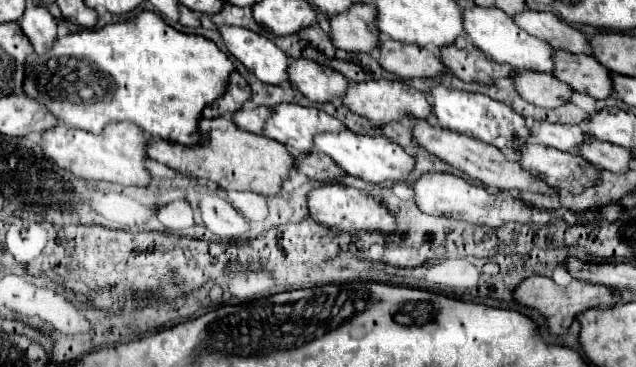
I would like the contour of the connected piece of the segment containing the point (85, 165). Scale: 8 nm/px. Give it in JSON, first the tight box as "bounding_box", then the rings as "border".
{"bounding_box":[40,122,152,186],"border":[[[114,122],[106,126],[102,134],[92,134],[86,130],[70,128],[66,124],[58,124],[56,128],[42,134],[40,146],[50,160],[80,178],[106,180],[122,186],[148,186],[152,180],[152,174],[146,168],[148,140],[148,134],[144,134],[142,128],[134,126],[132,122]]]}

